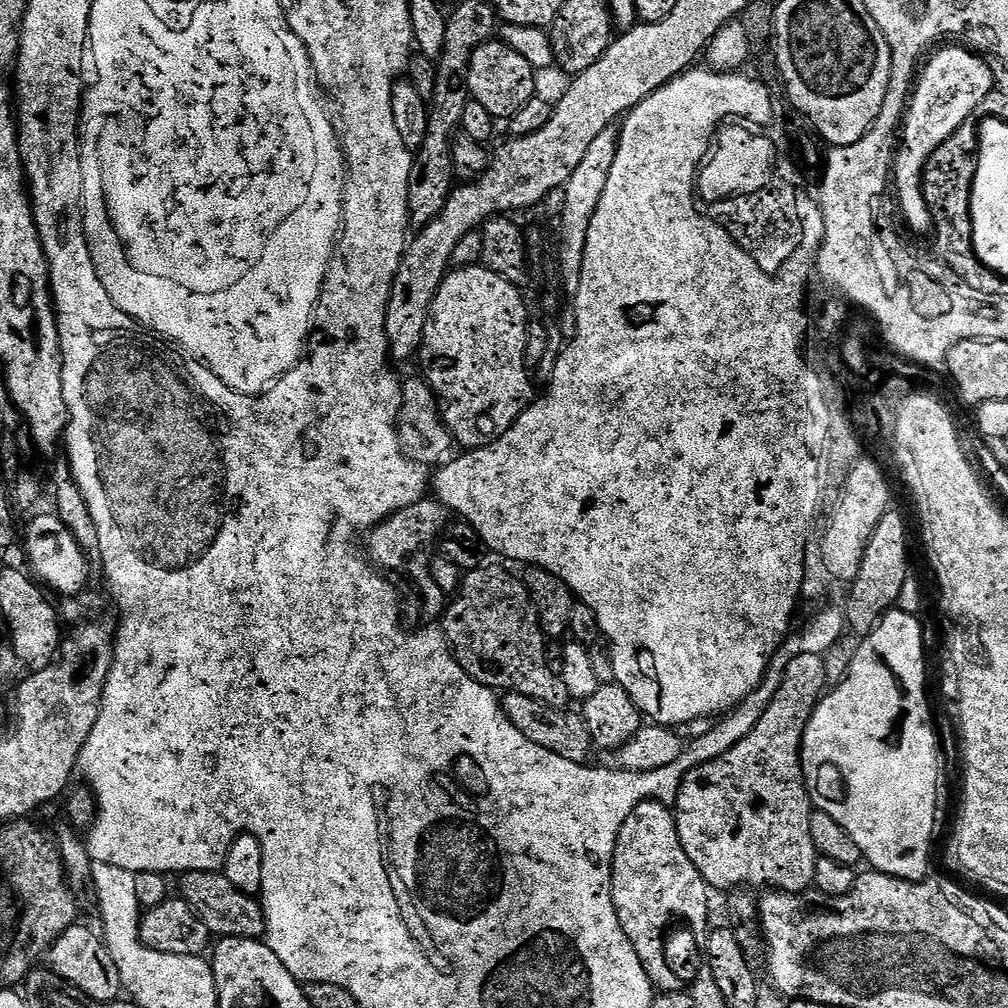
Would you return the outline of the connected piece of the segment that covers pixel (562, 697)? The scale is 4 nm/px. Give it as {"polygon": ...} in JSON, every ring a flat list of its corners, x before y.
{"polygon":[[492,567,467,573,461,579,460,591,442,613,442,631,456,653,456,661,487,688,526,694,555,708,568,708,566,682,553,665,548,665,546,637,528,588,519,575]]}

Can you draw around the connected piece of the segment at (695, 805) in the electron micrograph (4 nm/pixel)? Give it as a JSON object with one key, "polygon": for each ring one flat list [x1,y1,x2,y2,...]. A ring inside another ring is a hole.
{"polygon":[[800,654,786,666,782,686,778,690,778,694,774,694,774,702,766,710,766,714,762,714,758,726,754,726,754,730,750,730,750,734,746,734,746,738,742,738,742,742,738,742,738,746,726,750,726,754,722,754,722,758,714,758,710,762,699,764,694,770,690,770,690,774,686,774,674,805,678,838,682,842,682,850,686,850,690,862,694,862,698,874,702,874,702,878,707,882,709,889,740,890,747,886,752,890,761,890,760,888,765,887,764,889,782,892,806,892,813,887,814,866,818,859,814,838,810,838,810,818,814,809,812,800,808,796,808,788,804,784,804,768,800,764,800,747,804,741,804,727,810,722,810,718,825,692,826,670,824,669,823,655]]}

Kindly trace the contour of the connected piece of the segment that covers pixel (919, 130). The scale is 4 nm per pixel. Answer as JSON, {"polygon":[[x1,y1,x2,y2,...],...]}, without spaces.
{"polygon":[[959,47,944,48,928,65,923,65,910,93,902,121,904,145,899,145,894,156,894,190,896,186,896,196,900,199,898,212,903,223,908,223,916,232,933,231,932,211,924,197,924,177,932,155,936,149,949,143,953,139,952,135,971,116,977,115,979,104,990,94,994,85,985,57,967,47]]}

